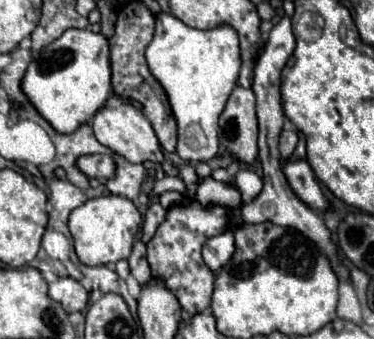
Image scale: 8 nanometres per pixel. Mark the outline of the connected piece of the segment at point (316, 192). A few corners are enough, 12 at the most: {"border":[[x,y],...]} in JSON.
{"border":[[307,160],[283,168],[293,192],[315,210],[329,208]]}

